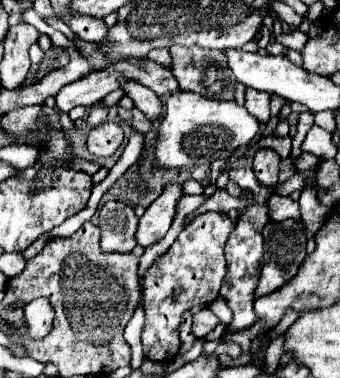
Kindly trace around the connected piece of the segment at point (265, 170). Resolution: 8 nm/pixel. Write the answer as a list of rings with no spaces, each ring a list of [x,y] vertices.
[[[258,148],[252,162],[256,180],[268,188],[274,188],[278,184],[278,162],[280,162],[280,156],[274,150]]]

